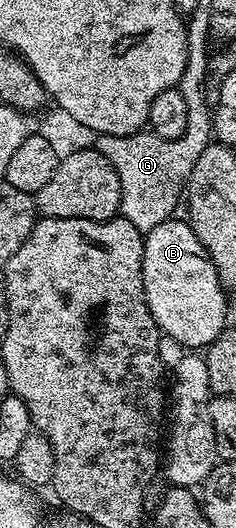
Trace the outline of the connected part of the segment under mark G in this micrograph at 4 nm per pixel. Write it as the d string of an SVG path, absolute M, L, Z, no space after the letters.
M202 99L194 102L194 114L188 114L188 128L179 138L169 142L153 132L139 132L124 138L117 138L111 134L101 135L97 139L96 148L116 168L116 176L120 176L120 188L122 189L121 217L128 219L136 228L143 232L156 228L156 224L164 224L175 217L180 206L180 187L186 177L192 172L192 164L200 160L200 152L209 146L212 141L212 110L202 110Z

